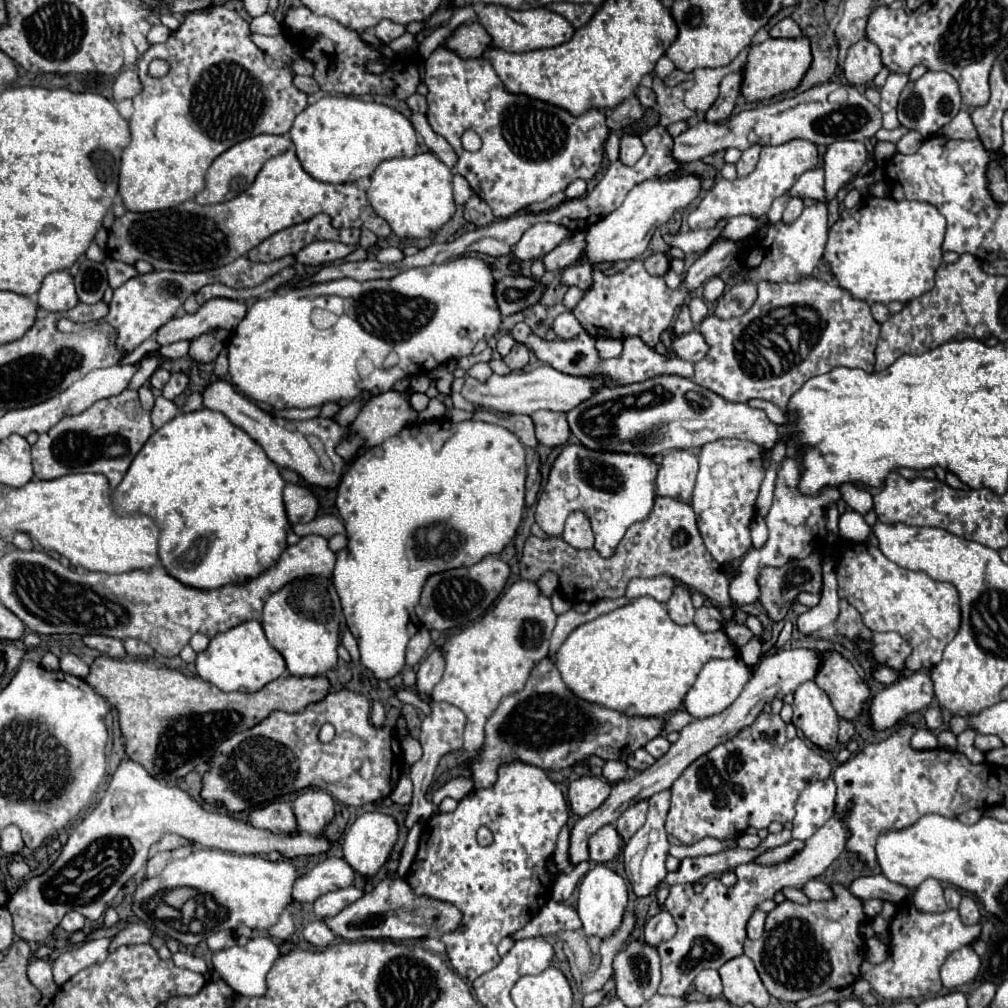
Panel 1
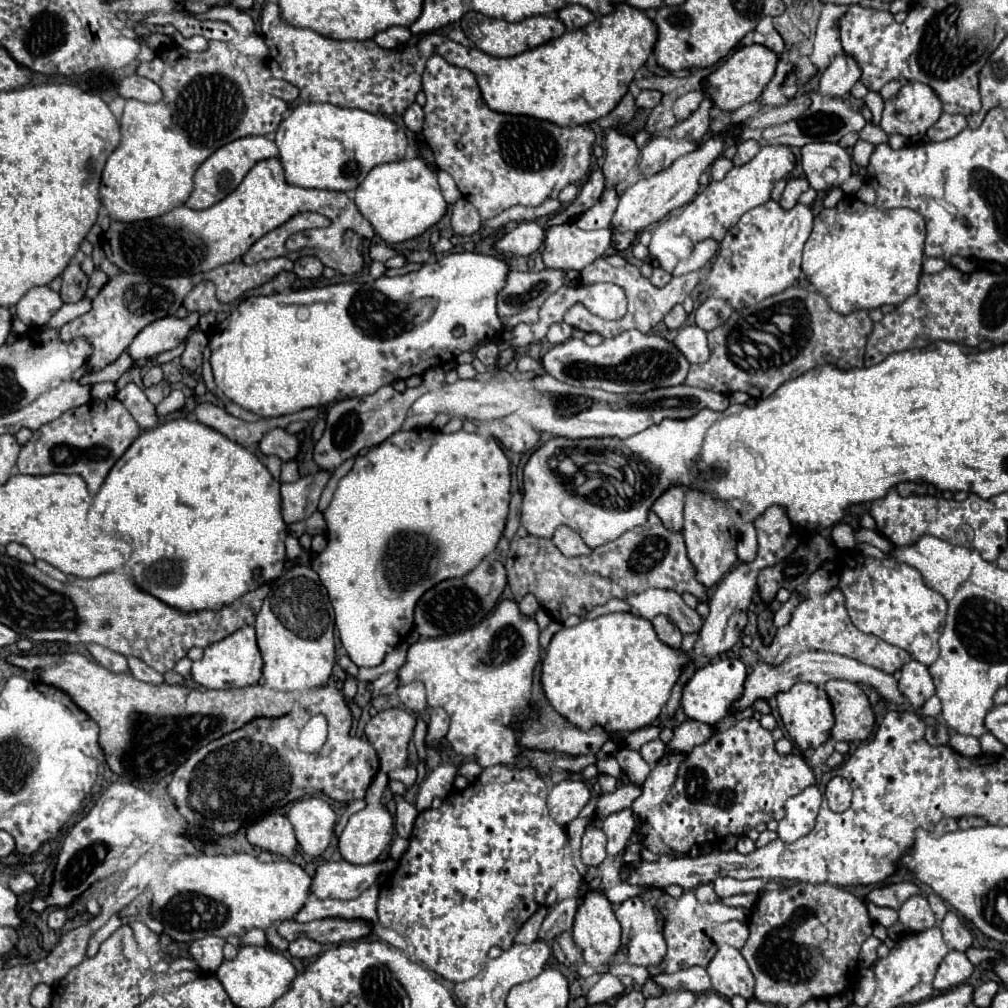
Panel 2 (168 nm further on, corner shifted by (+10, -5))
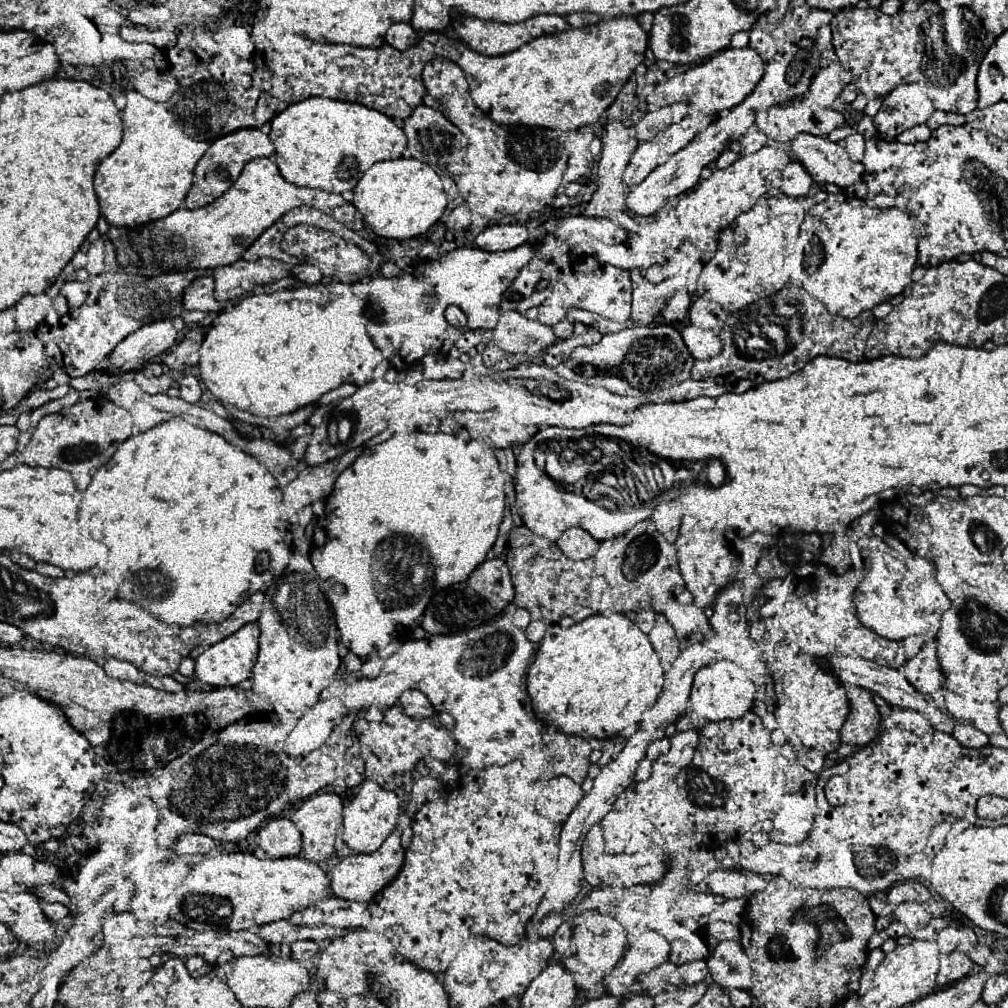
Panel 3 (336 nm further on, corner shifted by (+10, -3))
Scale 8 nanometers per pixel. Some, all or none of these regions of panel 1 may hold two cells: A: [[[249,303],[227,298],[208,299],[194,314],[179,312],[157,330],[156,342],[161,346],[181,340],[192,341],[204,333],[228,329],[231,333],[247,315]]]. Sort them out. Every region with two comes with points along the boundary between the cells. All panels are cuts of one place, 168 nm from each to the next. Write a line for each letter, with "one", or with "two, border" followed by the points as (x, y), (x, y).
A: one

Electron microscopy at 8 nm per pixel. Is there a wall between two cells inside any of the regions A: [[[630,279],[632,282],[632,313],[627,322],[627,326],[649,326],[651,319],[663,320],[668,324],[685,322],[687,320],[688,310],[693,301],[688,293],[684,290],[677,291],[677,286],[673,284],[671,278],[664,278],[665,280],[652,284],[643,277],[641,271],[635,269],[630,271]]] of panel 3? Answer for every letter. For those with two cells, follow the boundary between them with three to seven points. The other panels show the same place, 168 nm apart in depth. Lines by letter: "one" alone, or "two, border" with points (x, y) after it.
A: two, border (677, 291), (661, 310), (661, 317)

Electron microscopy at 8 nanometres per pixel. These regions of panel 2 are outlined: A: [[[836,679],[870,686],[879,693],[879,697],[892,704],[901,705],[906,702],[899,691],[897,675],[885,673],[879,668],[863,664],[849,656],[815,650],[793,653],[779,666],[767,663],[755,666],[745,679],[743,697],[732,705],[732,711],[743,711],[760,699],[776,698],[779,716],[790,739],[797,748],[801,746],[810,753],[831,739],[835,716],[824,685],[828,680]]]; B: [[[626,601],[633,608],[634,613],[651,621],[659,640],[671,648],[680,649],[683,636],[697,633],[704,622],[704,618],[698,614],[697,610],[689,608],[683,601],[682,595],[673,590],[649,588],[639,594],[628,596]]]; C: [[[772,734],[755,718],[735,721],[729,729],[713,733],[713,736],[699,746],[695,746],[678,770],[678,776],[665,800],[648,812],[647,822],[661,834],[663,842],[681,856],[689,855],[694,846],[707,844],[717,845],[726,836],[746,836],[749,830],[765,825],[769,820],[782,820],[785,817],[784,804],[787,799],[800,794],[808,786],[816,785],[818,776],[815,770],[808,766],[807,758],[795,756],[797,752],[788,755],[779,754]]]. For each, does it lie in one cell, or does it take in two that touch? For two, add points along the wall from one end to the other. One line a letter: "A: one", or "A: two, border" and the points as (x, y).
A: two, border (823, 687), (811, 681), (797, 681), (774, 697)
B: two, border (650, 620), (657, 614), (663, 614), (683, 635)
C: one

